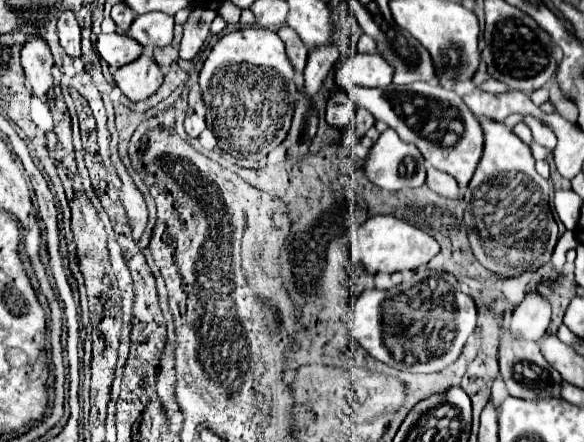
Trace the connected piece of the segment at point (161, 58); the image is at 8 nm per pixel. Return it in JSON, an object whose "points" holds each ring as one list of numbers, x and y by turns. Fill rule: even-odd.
{"points":[[176,25,176,27,174,27,174,41,172,41,172,45,168,45,168,47,164,47,164,49,154,49,154,51,152,51,152,59,154,59,160,67,172,65,172,63,178,59,180,39,182,39,182,27]]}

